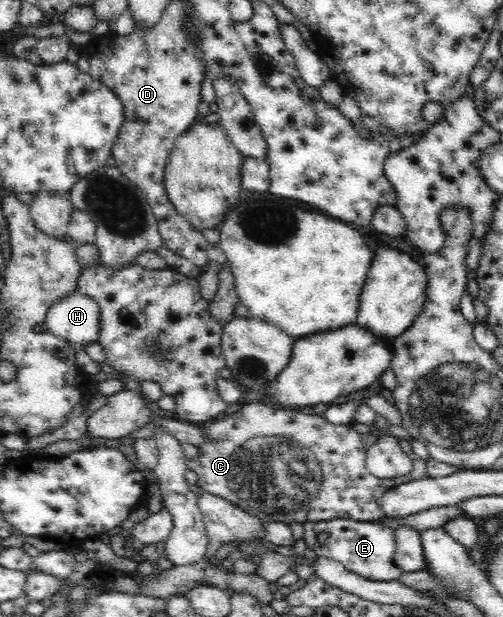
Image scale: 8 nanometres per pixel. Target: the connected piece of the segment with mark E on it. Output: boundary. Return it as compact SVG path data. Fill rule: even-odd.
M341 518L320 522L306 521L304 528L306 547L312 547L318 557L336 561L359 577L373 581L391 581L402 573L393 561L397 550L397 536L391 528L383 527L377 522L358 522ZM321 533L327 534L323 541L318 539Z

